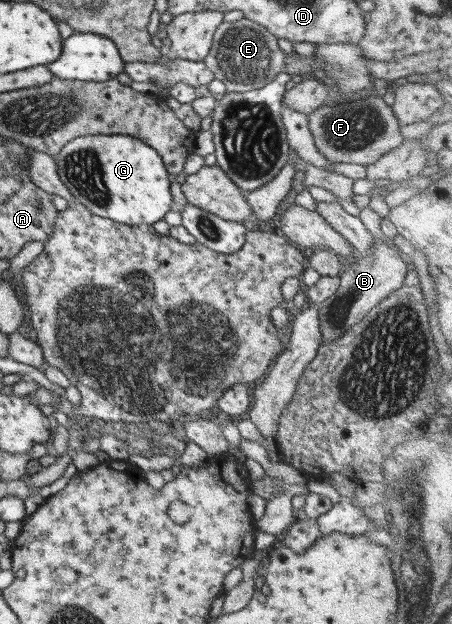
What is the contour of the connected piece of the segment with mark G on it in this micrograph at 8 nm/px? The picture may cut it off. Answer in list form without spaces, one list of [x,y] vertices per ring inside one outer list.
[[[127,134],[84,135],[67,142],[53,157],[56,163],[58,180],[78,202],[92,214],[109,218],[114,222],[136,227],[162,220],[163,216],[172,210],[172,196],[169,184],[172,179],[165,170],[160,155],[146,143]]]

